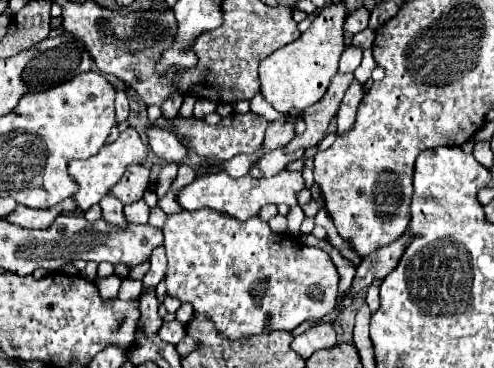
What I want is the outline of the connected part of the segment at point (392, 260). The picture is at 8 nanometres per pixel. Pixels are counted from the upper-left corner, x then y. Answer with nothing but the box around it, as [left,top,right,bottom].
[349,230,409,294]

